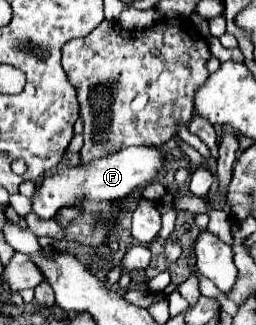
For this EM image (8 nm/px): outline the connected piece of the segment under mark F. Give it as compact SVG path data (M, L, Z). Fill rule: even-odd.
M127 147L109 157L97 161L79 163L71 169L61 169L37 183L37 195L31 199L31 211L41 219L53 219L63 207L85 205L89 201L115 201L123 199L135 189L143 189L147 183L155 181L163 169L161 151L155 147Z

